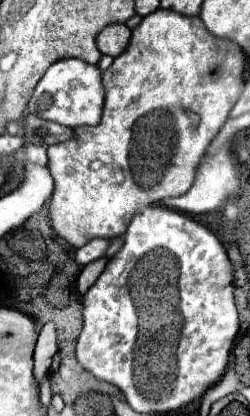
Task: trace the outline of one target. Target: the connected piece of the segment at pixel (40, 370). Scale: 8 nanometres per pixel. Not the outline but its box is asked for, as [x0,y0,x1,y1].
[34,323,56,381]

